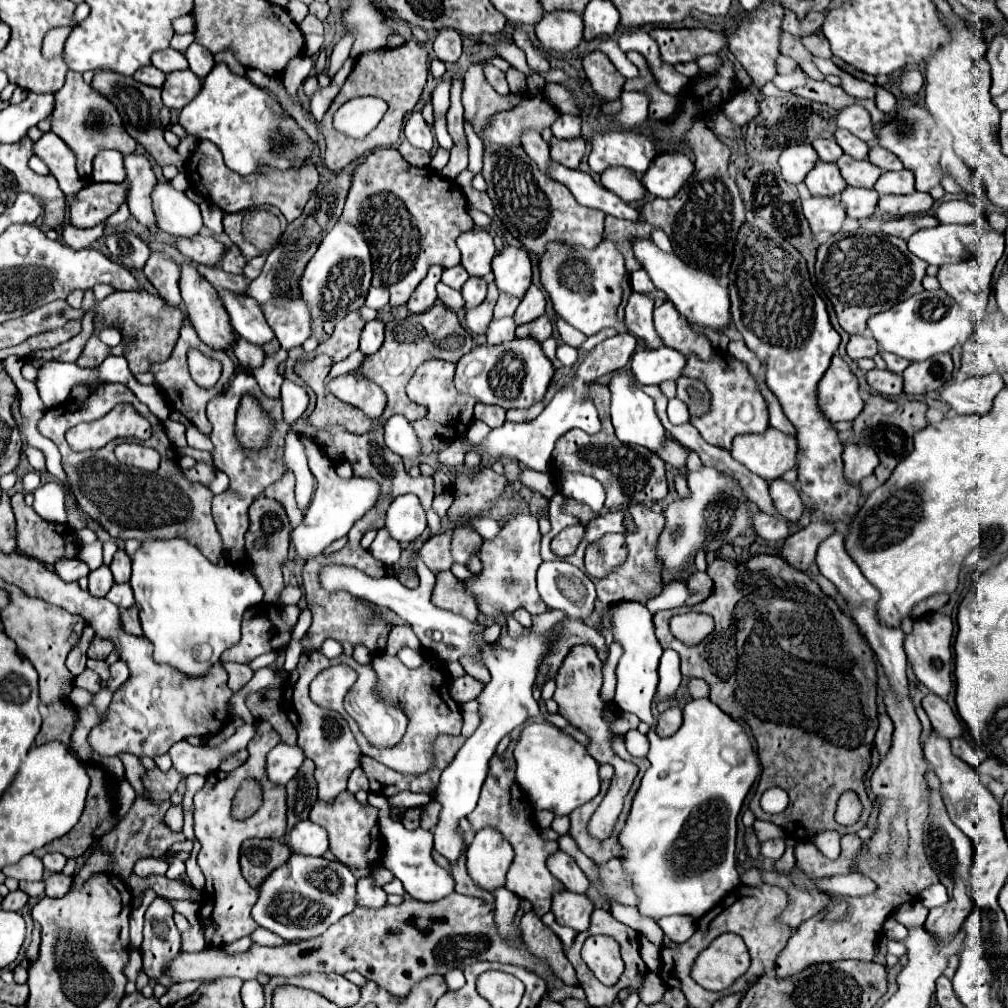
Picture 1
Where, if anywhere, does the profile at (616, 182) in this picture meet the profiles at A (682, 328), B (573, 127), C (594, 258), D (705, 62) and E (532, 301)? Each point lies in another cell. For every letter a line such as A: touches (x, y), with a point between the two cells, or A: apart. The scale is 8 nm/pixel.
A: apart
B: apart
C: apart
D: apart
E: apart

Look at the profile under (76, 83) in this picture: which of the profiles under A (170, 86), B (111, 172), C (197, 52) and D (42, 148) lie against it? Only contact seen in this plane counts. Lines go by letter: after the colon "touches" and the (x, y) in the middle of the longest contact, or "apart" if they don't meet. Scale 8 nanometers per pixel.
A: apart
B: touches (98, 154)
C: apart
D: touches (72, 153)

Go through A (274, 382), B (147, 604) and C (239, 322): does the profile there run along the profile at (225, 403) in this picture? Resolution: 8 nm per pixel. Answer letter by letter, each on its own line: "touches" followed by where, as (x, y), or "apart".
A: touches (260, 387)
B: touches (237, 567)
C: apart

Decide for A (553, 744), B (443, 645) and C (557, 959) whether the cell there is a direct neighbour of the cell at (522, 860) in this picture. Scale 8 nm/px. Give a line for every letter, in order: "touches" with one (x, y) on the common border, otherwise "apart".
A: touches (516, 778)
B: touches (482, 785)
C: touches (535, 913)

